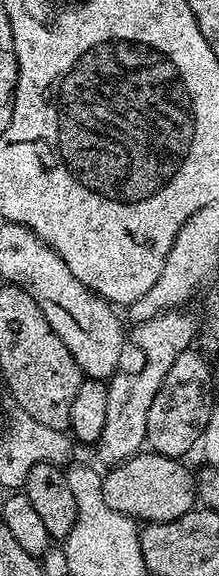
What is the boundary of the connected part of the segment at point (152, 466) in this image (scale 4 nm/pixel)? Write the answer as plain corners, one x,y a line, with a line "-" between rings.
153,451
135,453
129,461
103,474
102,492
107,506
140,523
169,521
186,515
197,504
196,479
183,460

